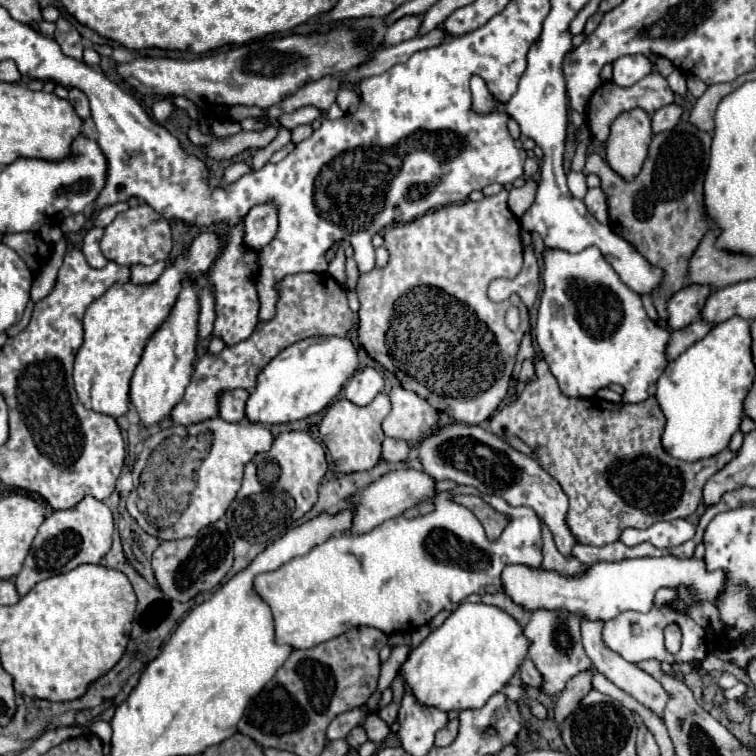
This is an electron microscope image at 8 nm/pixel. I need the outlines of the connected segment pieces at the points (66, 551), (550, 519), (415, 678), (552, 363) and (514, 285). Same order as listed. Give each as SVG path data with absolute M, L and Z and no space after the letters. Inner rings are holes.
M86 496L74 508L52 512L42 522L32 542L30 554L20 574L16 576L16 588L20 596L28 594L38 582L70 572L80 564L98 564L112 546L112 532L114 532L114 522L112 522L110 508L92 496Z
M452 424L440 428L438 432L426 436L420 442L418 452L424 472L434 480L452 480L456 484L474 486L482 494L496 494L496 496L500 494L510 506L534 508L540 520L548 526L556 542L556 548L564 556L570 556L576 538L572 538L572 532L564 522L568 512L568 498L560 490L560 484L554 478L550 478L534 458L514 450L506 440L498 438L492 432L486 432L482 426L468 426L468 424Z
M460 604L446 622L434 630L408 660L400 666L406 690L412 690L420 702L440 706L440 710L480 708L492 694L502 690L520 668L530 648L522 626L502 608L488 604Z
M592 246L578 254L570 254L564 250L546 248L542 282L544 290L534 328L534 340L542 358L556 376L560 390L572 398L592 398L600 388L608 384L620 384L624 388L622 402L642 402L644 398L654 396L656 380L668 364L666 346L670 342L670 332L658 328L648 318L640 296L620 280L600 250Z
M528 246L524 250L524 266L520 270L520 274L512 280L496 280L492 282L492 290L494 286L508 286L506 290L510 294L518 294L522 298L522 302L526 304L526 308L530 310L532 304L538 298L538 290L540 290L540 268L538 268L538 260L534 254L534 246Z

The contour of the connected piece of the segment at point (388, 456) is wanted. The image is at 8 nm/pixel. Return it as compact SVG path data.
M386 438L382 444L382 458L386 462L404 462L408 460L408 452L410 452L410 446L404 440Z

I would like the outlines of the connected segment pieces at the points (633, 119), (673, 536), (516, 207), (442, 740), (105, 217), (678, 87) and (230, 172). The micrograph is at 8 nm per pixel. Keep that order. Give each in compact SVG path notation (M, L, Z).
M632 108L622 112L612 122L612 132L606 142L606 162L624 180L632 180L648 154L652 140L650 116L642 108Z
M672 520L672 522L656 522L654 526L646 530L638 528L626 528L620 536L620 540L626 546L636 546L642 542L650 542L658 548L672 548L678 544L684 544L694 536L696 528L688 520Z
M528 180L522 188L512 188L512 190L510 190L508 206L510 206L512 214L516 214L516 218L520 218L520 216L530 208L530 204L534 202L536 186L538 186L538 184L536 184L534 180Z
M450 720L442 730L436 732L436 746L448 746L454 738L456 738L456 730L458 730L458 720Z
M118 202L118 204L112 204L112 206L106 206L102 208L98 214L96 214L96 220L94 220L94 226L100 226L100 228L106 228L120 212L128 210L128 202Z
M674 70L674 72L668 76L668 82L670 82L670 88L672 88L676 94L680 94L680 96L686 94L686 76L684 76L680 70Z
M234 162L234 164L230 164L230 166L224 170L224 180L226 180L226 184L236 182L236 180L242 178L244 174L248 174L248 170L250 170L250 166L244 164L244 162Z

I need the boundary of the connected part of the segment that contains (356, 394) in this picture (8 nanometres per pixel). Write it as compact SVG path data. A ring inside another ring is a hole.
M374 368L358 370L344 386L344 396L356 406L368 406L384 390L384 378Z

